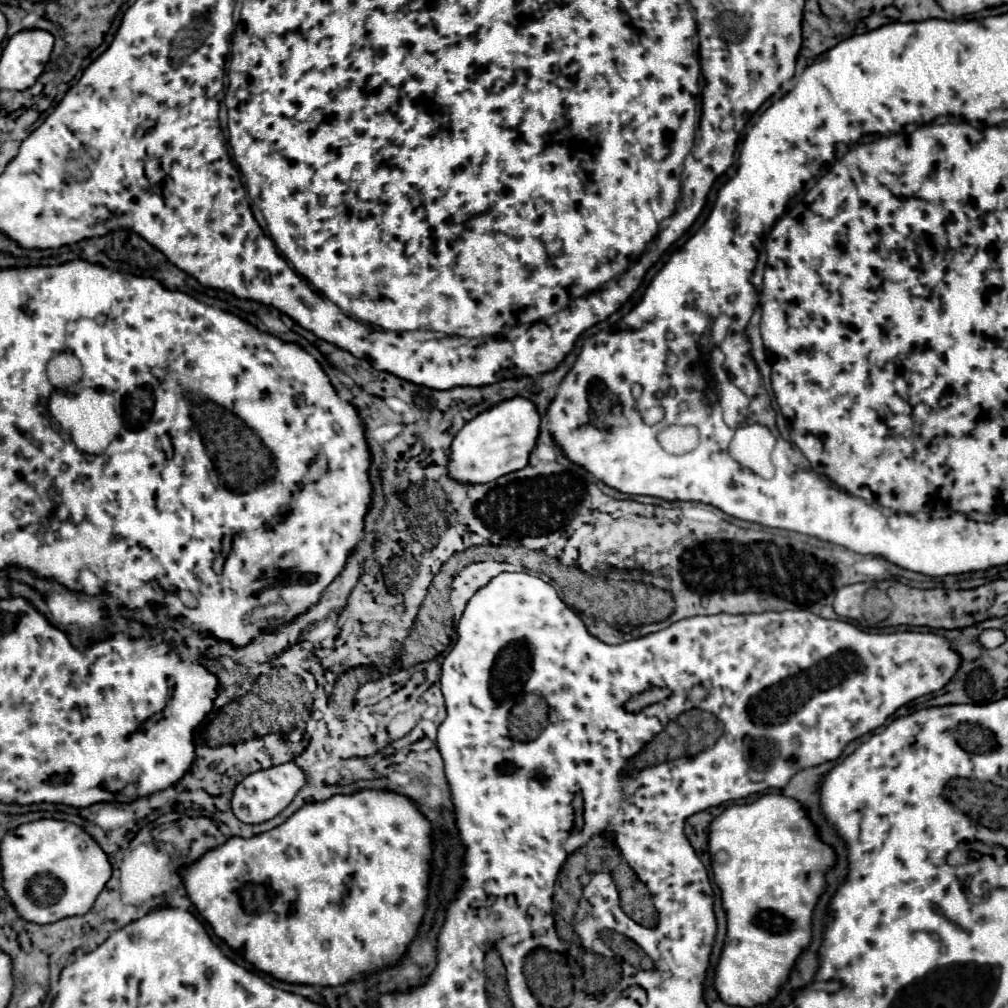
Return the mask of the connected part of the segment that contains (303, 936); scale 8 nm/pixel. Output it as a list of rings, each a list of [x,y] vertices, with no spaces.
[[[361,790],[349,796],[333,796],[325,802],[315,802],[303,806],[285,820],[281,826],[257,834],[249,840],[245,838],[229,838],[225,844],[207,850],[197,862],[179,868],[179,876],[185,884],[189,900],[195,904],[199,914],[211,924],[213,932],[225,940],[231,948],[239,950],[243,958],[253,964],[259,972],[271,974],[277,980],[291,984],[315,984],[315,986],[339,986],[349,980],[361,978],[361,974],[373,972],[377,968],[393,964],[399,956],[405,954],[409,942],[415,938],[417,928],[421,924],[427,900],[427,884],[429,884],[429,860],[431,860],[431,824],[417,810],[417,806],[395,792],[377,792],[377,790]]]

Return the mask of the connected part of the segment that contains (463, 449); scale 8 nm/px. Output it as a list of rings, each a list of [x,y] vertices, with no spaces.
[[[527,398],[503,400],[497,406],[471,418],[453,438],[447,472],[449,478],[465,484],[487,484],[509,472],[521,470],[529,462],[529,454],[539,436],[541,418],[535,404]]]

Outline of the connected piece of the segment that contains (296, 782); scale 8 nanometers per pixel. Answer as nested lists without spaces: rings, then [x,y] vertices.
[[[293,762],[279,764],[269,770],[261,770],[255,774],[249,774],[243,778],[235,792],[233,792],[233,814],[245,822],[245,824],[261,824],[271,818],[275,818],[299,792],[299,788],[305,784],[305,774],[301,768],[297,768]]]

